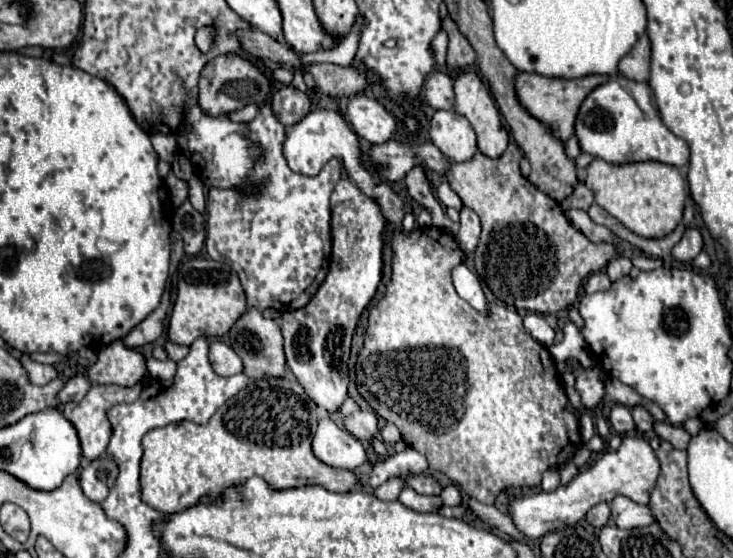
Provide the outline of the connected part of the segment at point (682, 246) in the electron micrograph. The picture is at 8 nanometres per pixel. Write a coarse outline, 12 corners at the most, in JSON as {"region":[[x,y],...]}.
{"region":[[691,226],[685,230],[673,254],[681,262],[689,262],[701,252],[703,238]]}

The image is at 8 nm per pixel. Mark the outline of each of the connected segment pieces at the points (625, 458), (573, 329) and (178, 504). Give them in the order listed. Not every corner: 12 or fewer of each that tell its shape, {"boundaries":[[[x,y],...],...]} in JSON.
{"boundaries":[[[625,436],[565,488],[515,497],[525,540],[585,518],[613,496],[639,504],[659,476],[643,436]],[[563,326],[563,340],[548,348],[553,360],[558,353],[575,356],[583,368],[595,364],[579,328]],[[263,378],[205,426],[143,436],[141,498],[173,514],[261,476],[355,490],[313,456],[315,402]]]}

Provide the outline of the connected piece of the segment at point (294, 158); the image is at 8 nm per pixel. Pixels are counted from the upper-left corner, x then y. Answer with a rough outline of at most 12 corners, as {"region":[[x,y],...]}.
{"region":[[337,110],[309,112],[287,128],[291,170],[319,174],[343,160],[349,178],[399,230],[411,206],[377,182],[359,136]]}

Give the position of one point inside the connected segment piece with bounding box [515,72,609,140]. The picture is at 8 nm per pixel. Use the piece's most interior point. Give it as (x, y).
(555, 101)

